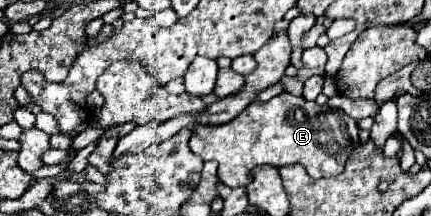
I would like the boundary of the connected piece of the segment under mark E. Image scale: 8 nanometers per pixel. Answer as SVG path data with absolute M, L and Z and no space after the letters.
M282 92L280 96L268 100L268 102L252 102L240 116L234 120L212 126L212 124L194 124L190 128L190 150L200 156L202 160L216 160L218 166L218 178L228 188L246 186L250 182L250 172L256 166L286 166L286 164L302 164L310 178L330 178L338 176L344 170L344 164L350 156L350 152L358 146L358 124L350 116L346 116L342 110L332 110L328 106L318 106L316 102L308 102L304 98L296 98L288 92Z

